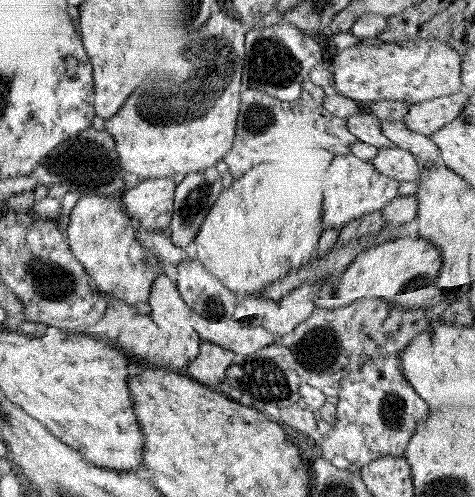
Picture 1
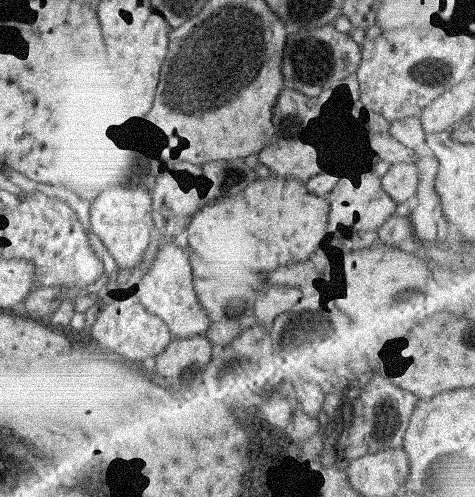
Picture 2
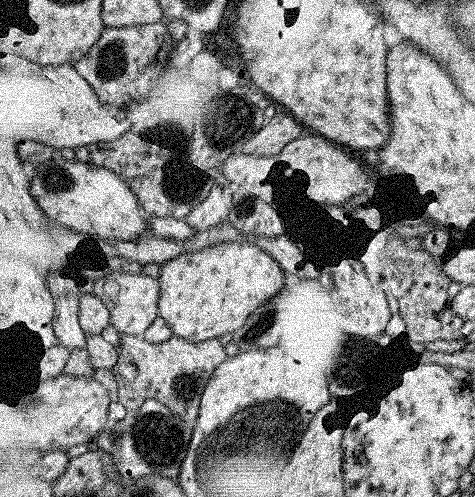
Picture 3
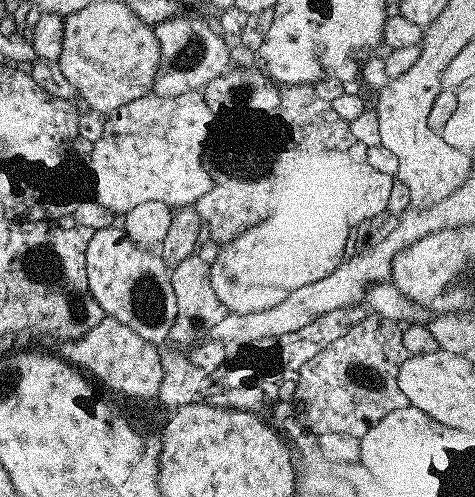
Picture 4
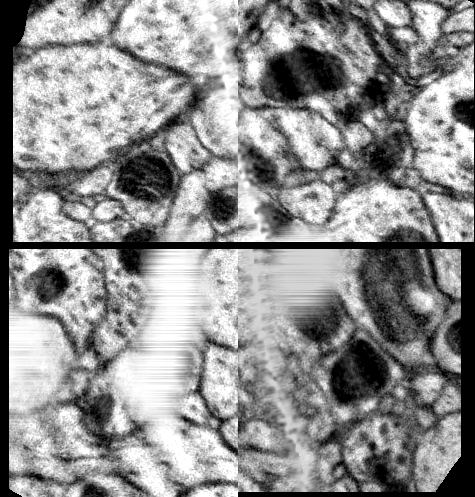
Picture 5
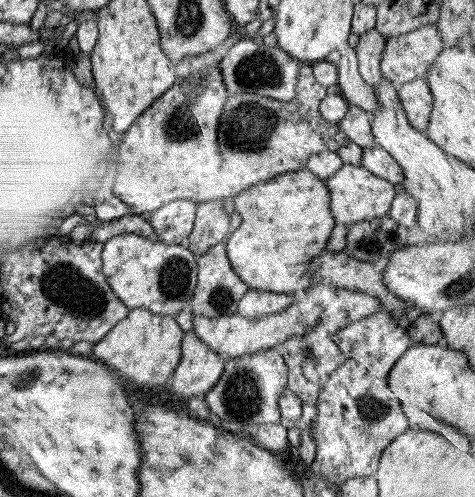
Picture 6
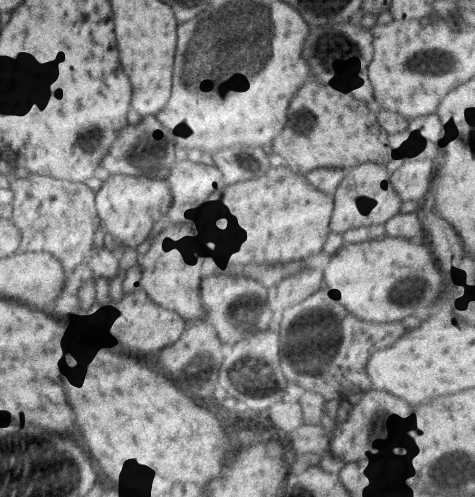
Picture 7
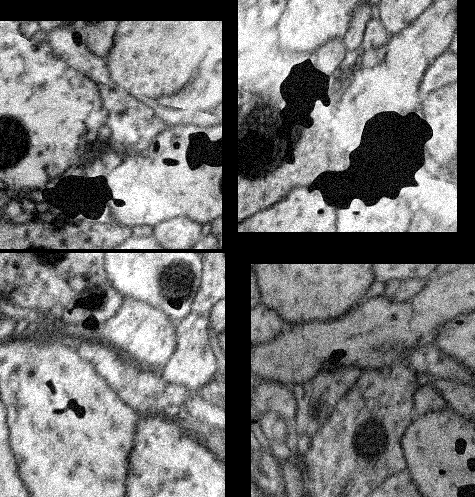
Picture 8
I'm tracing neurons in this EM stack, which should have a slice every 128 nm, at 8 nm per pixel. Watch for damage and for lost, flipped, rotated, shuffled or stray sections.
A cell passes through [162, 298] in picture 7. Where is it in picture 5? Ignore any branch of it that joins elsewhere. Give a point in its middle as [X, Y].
[193, 189]

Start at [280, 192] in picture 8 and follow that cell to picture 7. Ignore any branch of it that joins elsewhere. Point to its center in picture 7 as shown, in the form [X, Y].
[326, 127]

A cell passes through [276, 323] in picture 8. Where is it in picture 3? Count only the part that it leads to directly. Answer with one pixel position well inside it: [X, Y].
[215, 207]

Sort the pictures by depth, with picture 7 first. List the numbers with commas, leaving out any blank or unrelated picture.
7, 2, 3, 1, 5, 6, 4, 8

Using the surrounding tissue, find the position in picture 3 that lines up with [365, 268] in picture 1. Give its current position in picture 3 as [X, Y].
[106, 224]

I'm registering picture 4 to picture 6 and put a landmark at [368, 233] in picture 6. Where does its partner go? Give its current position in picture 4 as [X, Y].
[371, 234]

